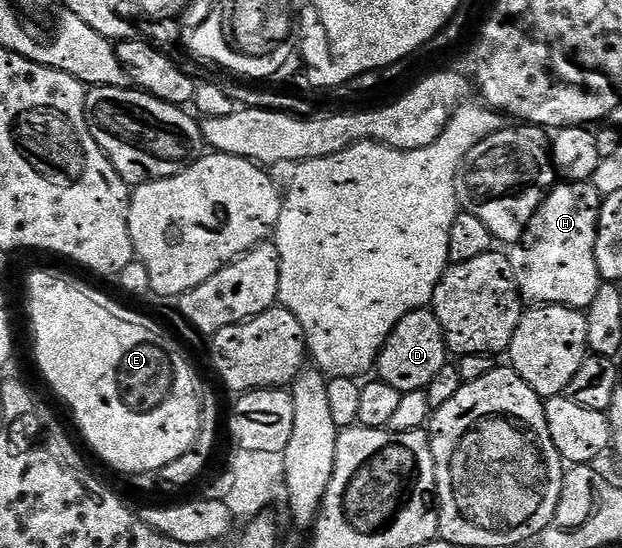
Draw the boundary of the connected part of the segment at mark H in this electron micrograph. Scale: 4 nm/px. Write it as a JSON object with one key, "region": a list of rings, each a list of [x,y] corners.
{"region":[[[559,182],[547,194],[546,200],[532,217],[528,229],[520,242],[513,248],[514,280],[518,282],[518,294],[530,305],[553,305],[585,309],[592,305],[600,280],[596,269],[596,229],[598,210],[602,199],[590,183]]]}

